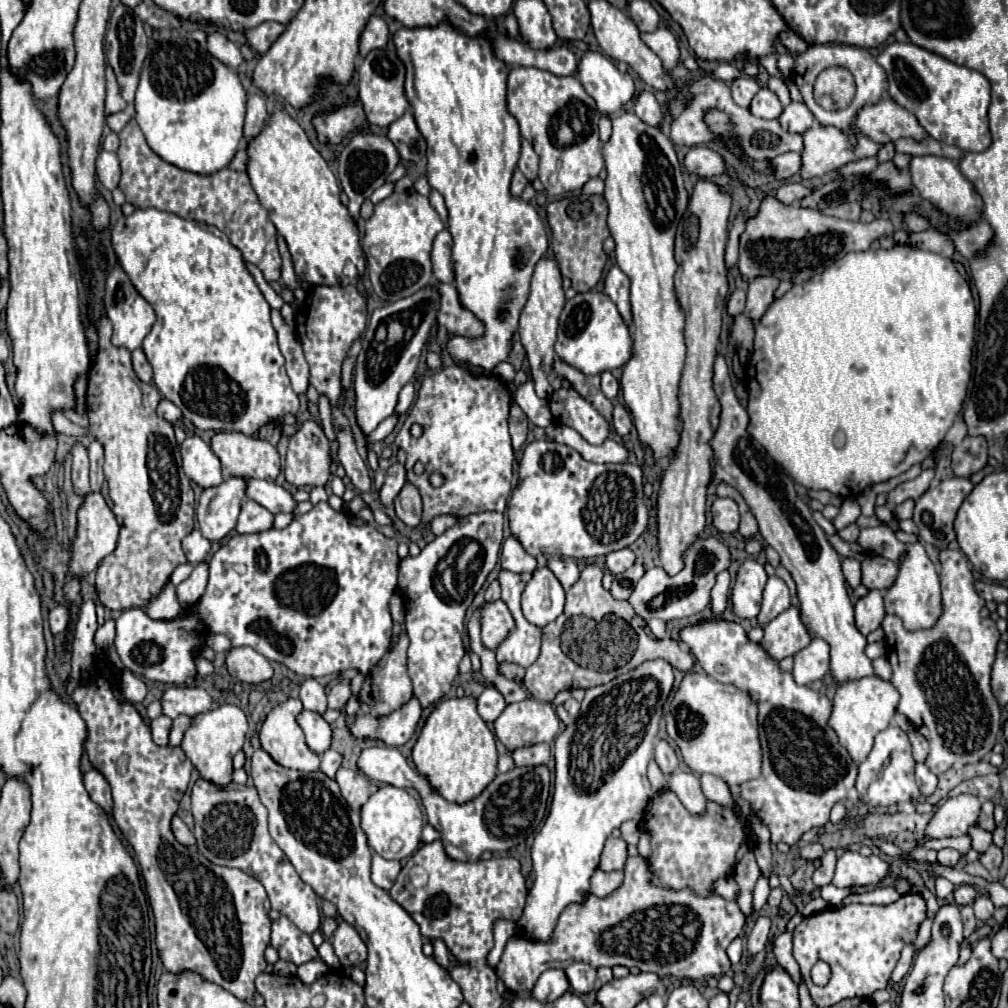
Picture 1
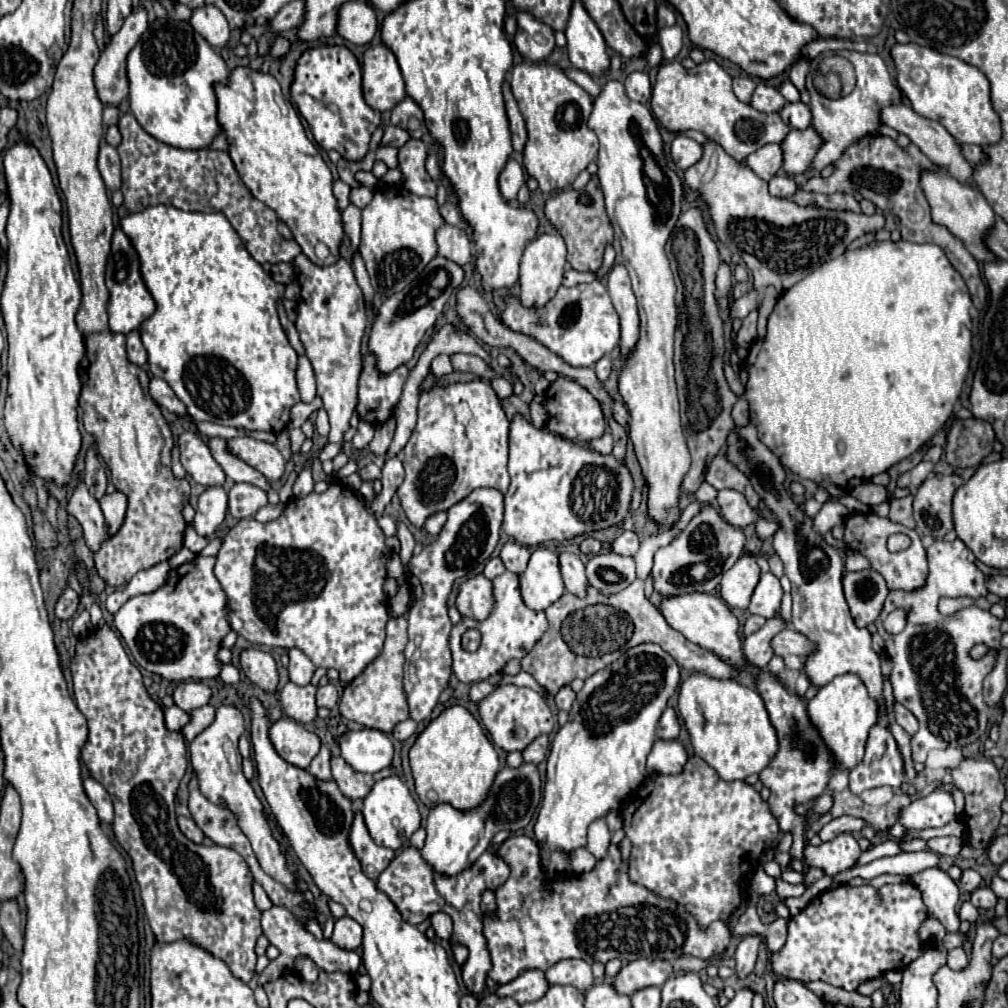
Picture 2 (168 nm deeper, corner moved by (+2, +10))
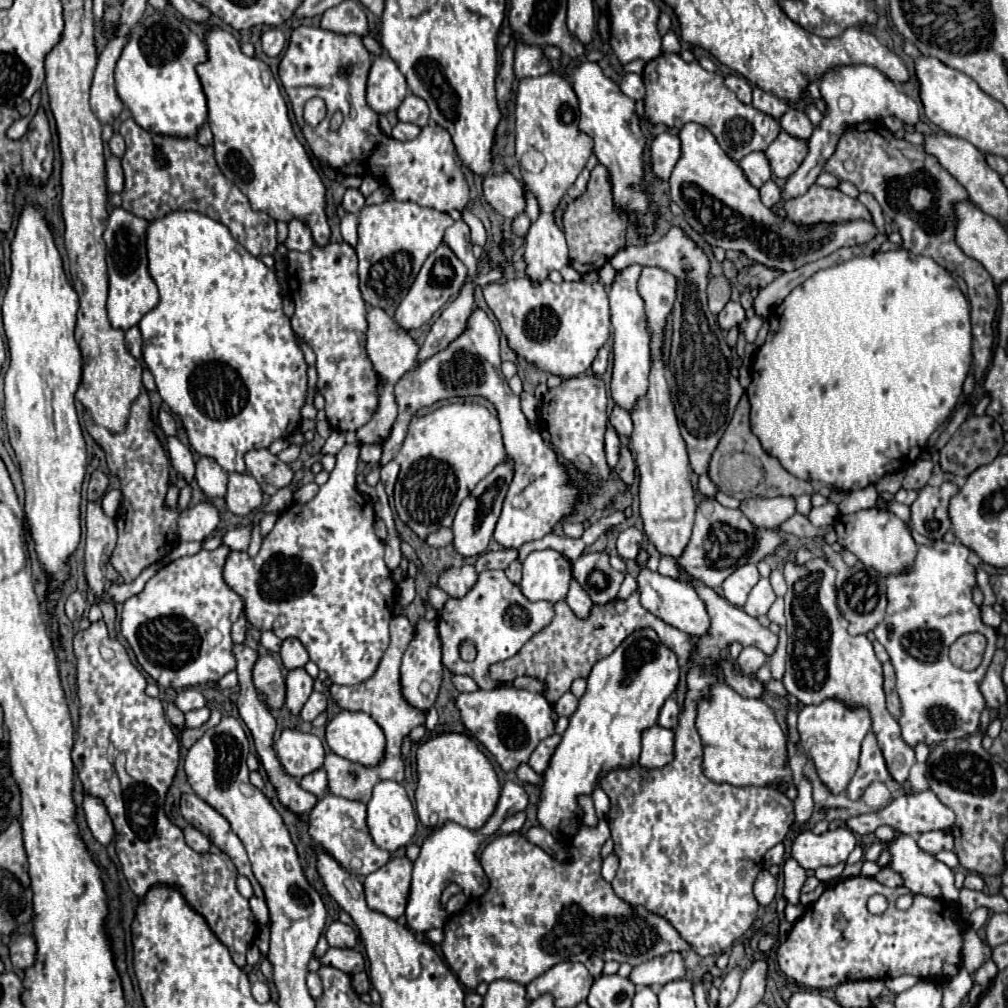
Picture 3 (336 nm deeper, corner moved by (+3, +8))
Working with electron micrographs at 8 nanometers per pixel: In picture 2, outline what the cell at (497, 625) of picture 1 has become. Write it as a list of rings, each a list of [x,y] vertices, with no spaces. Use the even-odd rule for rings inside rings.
[[[482,573],[460,583],[456,595],[456,607],[462,615],[482,621],[490,615],[492,603],[494,603],[492,581],[486,579]]]

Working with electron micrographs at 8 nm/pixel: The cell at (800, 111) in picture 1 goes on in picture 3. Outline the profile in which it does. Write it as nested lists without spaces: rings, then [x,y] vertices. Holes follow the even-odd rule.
[[[789,109],[783,117],[781,117],[781,127],[799,139],[809,139],[813,133],[813,123],[809,121],[809,117],[805,115],[805,111],[801,109]]]

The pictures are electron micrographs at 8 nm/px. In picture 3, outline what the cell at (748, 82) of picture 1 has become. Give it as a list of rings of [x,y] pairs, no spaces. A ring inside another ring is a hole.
[[[725,75],[725,85],[737,95],[739,101],[751,103],[751,85],[745,77],[741,75]]]

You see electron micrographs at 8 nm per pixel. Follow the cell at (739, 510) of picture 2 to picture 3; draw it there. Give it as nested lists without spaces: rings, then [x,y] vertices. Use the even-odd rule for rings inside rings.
[[[773,497],[773,499],[743,499],[739,509],[753,523],[753,527],[777,529],[785,519],[795,513],[795,499]]]

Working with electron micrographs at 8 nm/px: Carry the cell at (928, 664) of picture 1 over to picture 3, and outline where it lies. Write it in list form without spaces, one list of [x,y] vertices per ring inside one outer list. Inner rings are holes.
[[[935,541],[931,545],[919,547],[917,559],[913,569],[907,575],[897,575],[897,577],[887,577],[887,613],[885,619],[875,627],[875,637],[877,641],[887,649],[889,659],[895,667],[897,675],[897,693],[901,699],[903,715],[899,719],[903,739],[905,743],[915,749],[919,743],[925,745],[937,745],[947,739],[963,739],[973,733],[977,733],[979,723],[981,723],[981,711],[985,709],[983,695],[979,691],[979,683],[993,659],[995,653],[995,641],[997,641],[997,631],[989,625],[983,623],[981,619],[981,609],[973,603],[973,589],[977,587],[977,569],[975,565],[981,563],[980,558],[963,543],[953,541]],[[965,633],[983,633],[987,637],[987,649],[983,655],[983,663],[975,671],[965,671],[959,669],[951,663],[949,659],[949,647]]]

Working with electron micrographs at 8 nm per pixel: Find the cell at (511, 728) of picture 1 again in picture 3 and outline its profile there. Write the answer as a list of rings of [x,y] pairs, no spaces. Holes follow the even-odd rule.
[[[497,687],[491,691],[479,689],[475,693],[461,693],[457,697],[457,707],[461,711],[463,725],[489,749],[503,771],[515,771],[517,765],[529,759],[541,739],[555,733],[547,699],[529,689]]]

